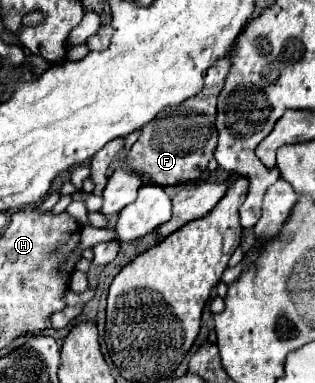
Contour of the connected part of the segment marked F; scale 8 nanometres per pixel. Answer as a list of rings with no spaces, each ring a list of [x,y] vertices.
[[[234,48],[232,52],[228,52],[228,56],[224,56],[224,60],[218,60],[216,64],[212,64],[212,68],[208,68],[208,72],[204,72],[204,88],[192,100],[184,102],[186,106],[190,106],[186,112],[176,114],[176,118],[160,118],[160,120],[156,118],[142,128],[142,136],[136,140],[136,144],[132,146],[126,158],[126,166],[130,170],[144,174],[150,182],[162,188],[192,182],[200,178],[202,172],[206,172],[206,166],[212,160],[216,138],[218,138],[216,124],[214,124],[216,100],[220,90],[224,88],[224,80],[232,64],[232,54]]]

